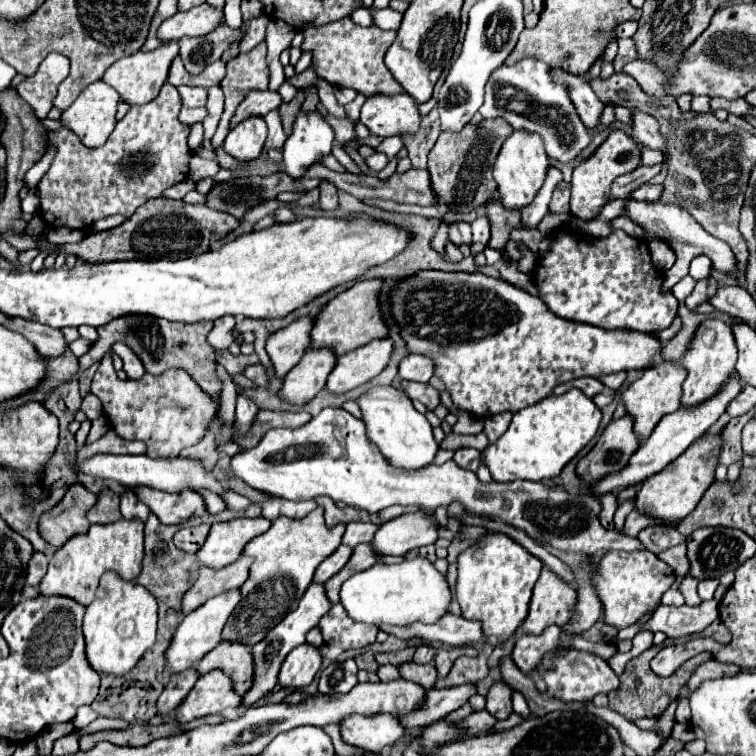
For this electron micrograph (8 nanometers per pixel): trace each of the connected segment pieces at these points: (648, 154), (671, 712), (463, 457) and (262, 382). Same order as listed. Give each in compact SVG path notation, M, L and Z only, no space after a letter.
M641 150L641 164L661 164L664 162L661 152L656 150Z
M684 686L678 695L678 698L673 701L673 704L669 706L669 710L665 714L661 714L659 718L641 718L637 719L637 724L641 730L657 730L659 734L663 736L671 736L671 728L675 724L675 711L677 708L678 700L680 697L684 697L689 693L687 686Z
M461 448L455 452L453 460L465 468L465 470L471 470L471 472L477 472L479 468L479 450L473 450L473 448Z
M257 364L257 366L247 366L243 374L245 374L249 380L253 380L257 386L267 386L267 384L269 384L269 382L267 382L267 372L265 372L265 368L263 368L261 364Z

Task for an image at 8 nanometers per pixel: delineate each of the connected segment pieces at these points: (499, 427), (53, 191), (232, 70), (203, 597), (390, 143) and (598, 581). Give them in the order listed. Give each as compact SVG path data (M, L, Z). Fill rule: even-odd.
M504 412L484 419L483 431L487 435L490 444L498 440L506 432L512 417L513 413Z
M165 84L149 104L131 106L101 148L83 146L67 128L47 132L47 144L55 148L55 158L37 184L45 224L83 230L111 214L129 218L149 198L157 198L163 190L183 182L191 160L187 146L190 128L177 120L179 110L181 96L177 88Z
M261 42L253 50L241 52L235 60L231 60L227 64L227 76L221 82L221 88L225 92L225 112L221 116L215 136L211 138L213 150L223 146L223 140L229 132L227 126L229 126L231 114L235 114L235 110L243 102L243 98L251 90L267 90L269 66L267 66L265 56L267 56L267 46L265 46L265 42Z
M241 556L237 562L225 566L225 568L209 568L209 566L201 566L199 572L199 580L195 582L195 586L183 596L183 614L193 612L195 608L199 608L201 604L205 604L209 598L239 588L243 586L243 582L249 576L249 566L253 564L253 558L249 556Z
M391 136L391 138L385 138L385 140L375 148L375 152L381 152L381 154L385 154L389 160L393 160L395 154L397 154L401 148L403 148L403 140L401 140L399 136Z
M607 552L599 560L599 570L595 576L595 586L605 606L605 624L623 630L635 622L639 622L645 614L653 614L655 608L661 604L663 592L673 584L675 574L673 570L659 560L653 552Z

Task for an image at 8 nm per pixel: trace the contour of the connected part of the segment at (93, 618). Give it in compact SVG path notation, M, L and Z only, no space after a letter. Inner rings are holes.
M103 574L95 602L87 606L83 618L85 656L99 674L125 676L153 646L157 630L157 600L149 590L133 582L123 582L117 574Z

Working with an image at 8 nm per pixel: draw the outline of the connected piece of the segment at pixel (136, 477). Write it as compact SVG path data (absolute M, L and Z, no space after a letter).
M97 454L83 462L79 466L83 472L99 478L113 478L121 484L127 486L137 486L145 484L163 492L181 492L183 488L209 488L215 494L221 494L221 484L215 480L213 474L205 472L199 460L189 460L189 458L149 458L149 456L113 456L113 454Z

